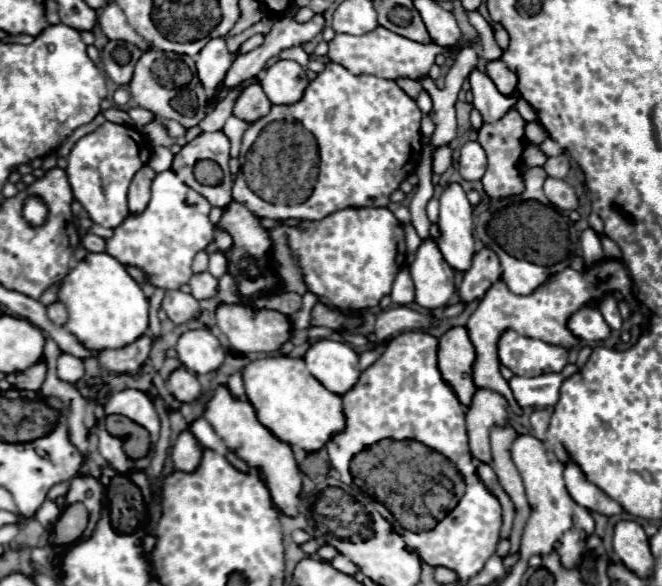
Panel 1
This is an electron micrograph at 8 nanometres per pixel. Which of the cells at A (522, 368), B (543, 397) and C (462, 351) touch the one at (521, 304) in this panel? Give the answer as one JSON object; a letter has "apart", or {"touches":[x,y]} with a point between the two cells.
{"A":{"touches":[527,337]},"B":{"touches":[513,396]},"C":{"touches":[475,358]}}

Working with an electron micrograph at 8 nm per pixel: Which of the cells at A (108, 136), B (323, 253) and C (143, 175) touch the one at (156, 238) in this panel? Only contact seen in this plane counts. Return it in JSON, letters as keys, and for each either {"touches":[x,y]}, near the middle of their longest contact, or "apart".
{"A":{"touches":[121,222]},"B":"apart","C":{"touches":[149,198]}}

